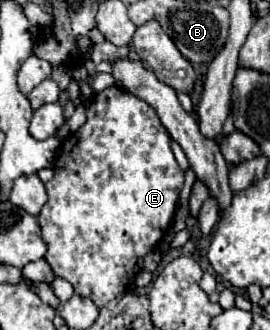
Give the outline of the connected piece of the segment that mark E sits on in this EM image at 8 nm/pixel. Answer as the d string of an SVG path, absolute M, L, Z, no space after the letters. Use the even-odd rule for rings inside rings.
M116 84L106 88L104 92L96 94L90 104L86 106L86 122L82 128L78 128L72 136L68 136L64 142L62 142L62 152L54 164L54 178L46 184L46 192L48 192L48 200L44 204L44 208L40 210L38 214L38 222L42 224L42 236L48 244L48 254L46 254L46 262L54 268L56 276L68 280L72 286L74 286L74 292L78 296L86 296L86 298L92 298L94 304L98 306L104 306L108 304L110 300L118 298L120 294L124 294L128 290L128 286L134 282L136 274L142 270L142 258L152 252L152 248L166 236L166 232L170 230L172 226L172 218L174 218L174 212L176 212L176 202L178 202L178 194L180 194L180 188L184 184L184 172L180 170L176 158L174 158L174 152L170 148L170 134L166 132L166 128L160 124L160 118L156 114L156 110L152 106L148 106L144 100L136 98L134 94L130 92L124 92L120 90Z

